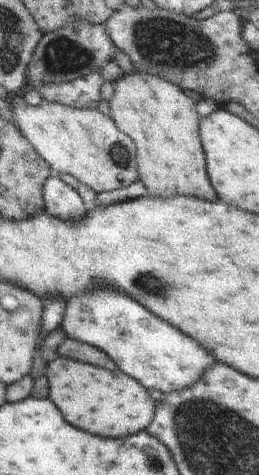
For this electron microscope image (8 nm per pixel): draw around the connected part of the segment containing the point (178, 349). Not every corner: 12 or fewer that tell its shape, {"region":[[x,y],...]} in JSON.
{"region":[[125,294],[67,303],[67,338],[146,389],[189,387],[217,363]]}

